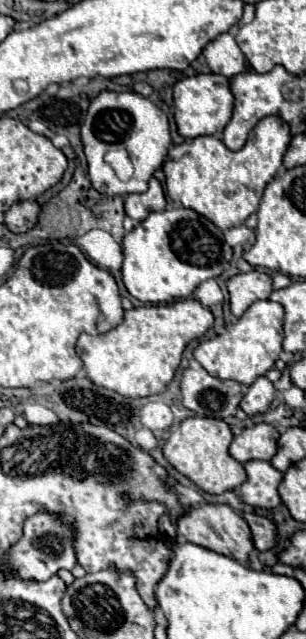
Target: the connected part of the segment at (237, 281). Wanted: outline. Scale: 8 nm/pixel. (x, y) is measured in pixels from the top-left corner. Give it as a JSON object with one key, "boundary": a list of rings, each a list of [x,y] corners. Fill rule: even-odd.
{"boundary":[[[251,270],[247,274],[237,274],[227,280],[227,290],[231,296],[231,312],[233,316],[241,316],[255,300],[269,298],[273,292],[271,276],[259,270]]]}

